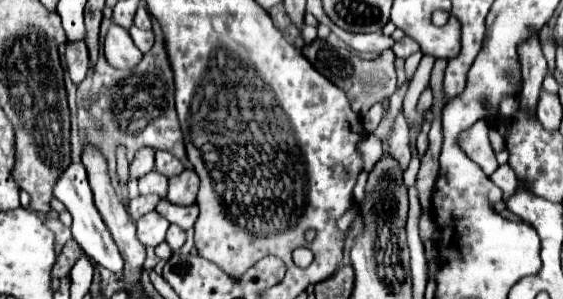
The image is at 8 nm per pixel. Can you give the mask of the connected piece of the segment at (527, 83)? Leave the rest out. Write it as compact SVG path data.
M531 33L531 37L523 41L523 45L519 45L519 57L523 73L523 91L519 95L519 103L523 109L529 109L533 113L539 99L541 81L547 73L547 61L543 57L537 33Z

